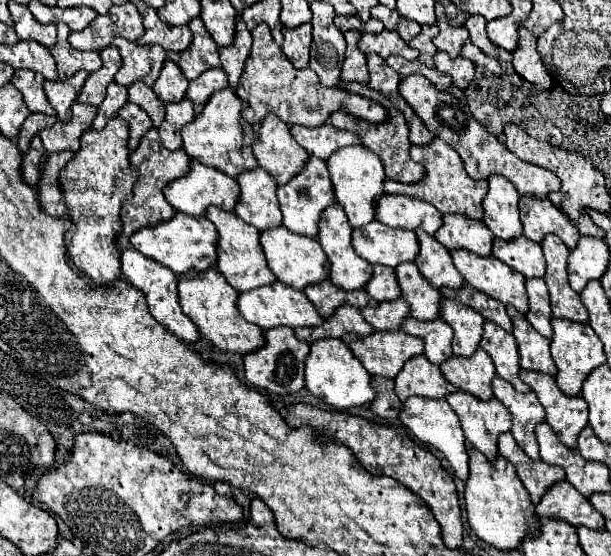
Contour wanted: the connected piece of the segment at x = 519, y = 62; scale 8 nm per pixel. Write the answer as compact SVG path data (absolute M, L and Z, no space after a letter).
M520 27L518 29L518 47L512 53L512 65L514 71L526 79L528 83L540 87L540 89L550 89L552 87L552 77L546 73L540 55L536 51L536 37L528 33L528 29Z

